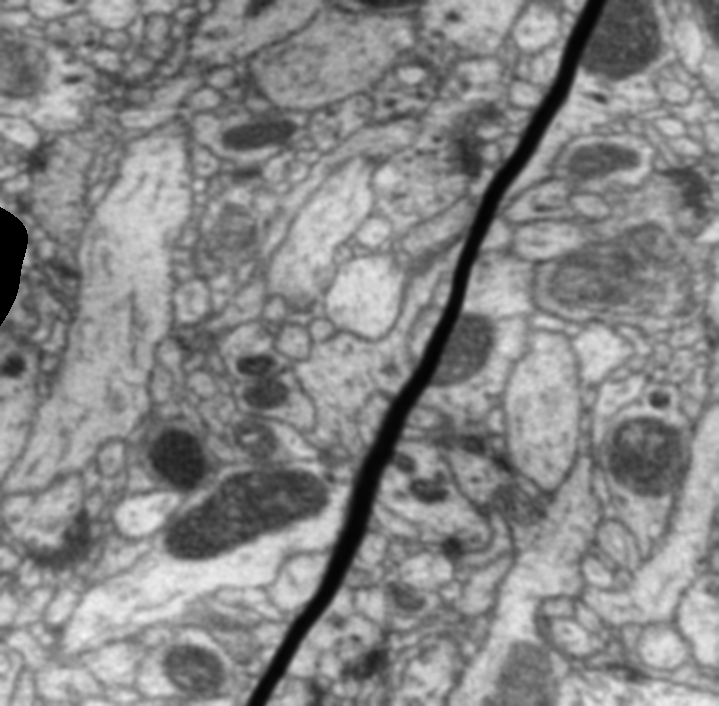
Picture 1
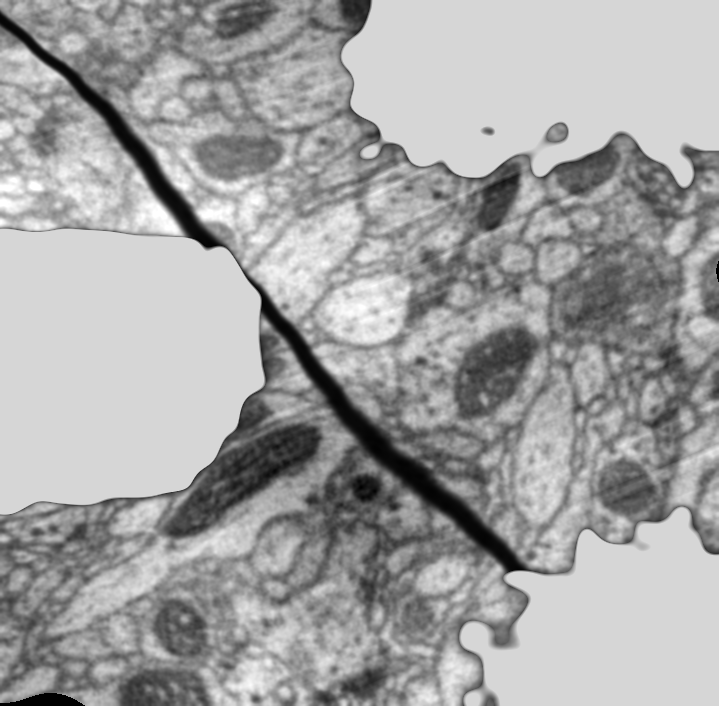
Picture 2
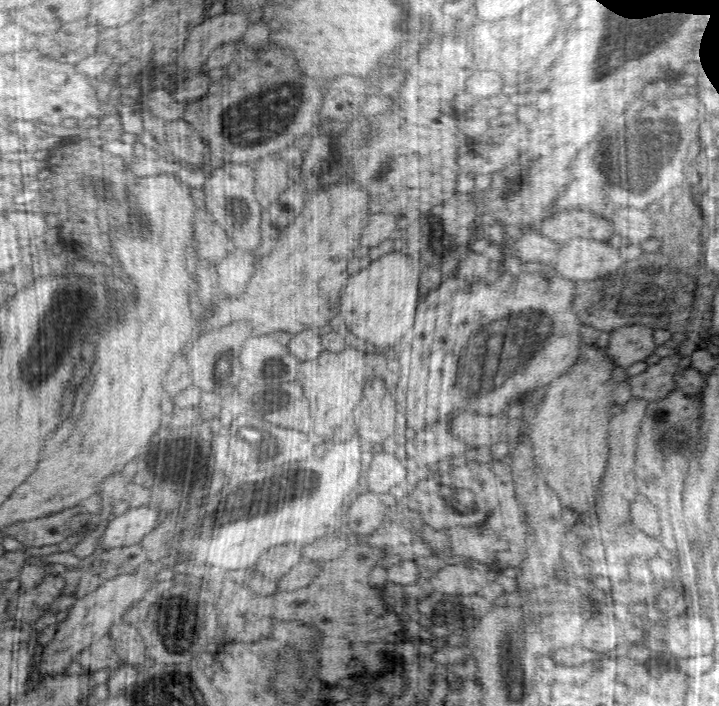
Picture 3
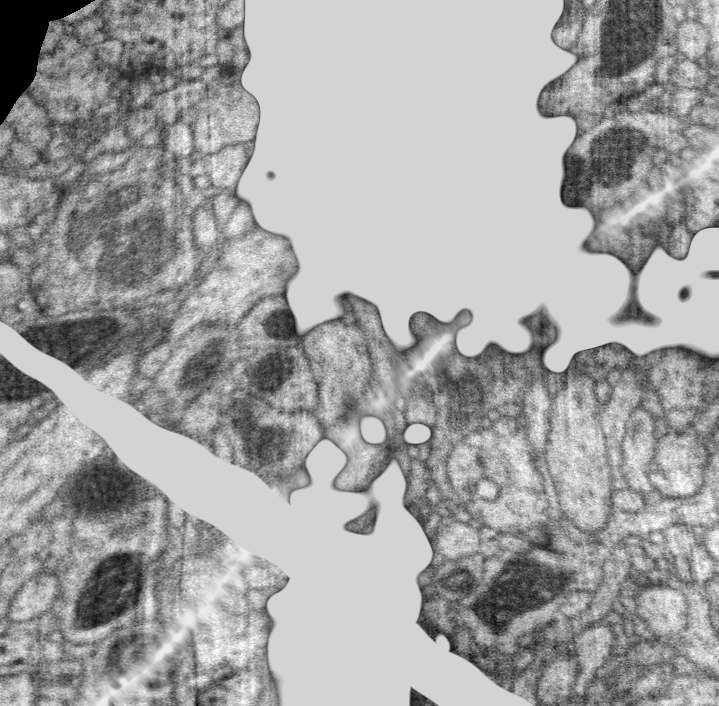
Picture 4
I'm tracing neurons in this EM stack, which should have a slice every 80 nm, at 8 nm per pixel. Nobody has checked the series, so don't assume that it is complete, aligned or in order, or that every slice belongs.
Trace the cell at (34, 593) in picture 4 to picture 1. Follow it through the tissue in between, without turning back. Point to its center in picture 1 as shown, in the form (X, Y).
(134, 516)

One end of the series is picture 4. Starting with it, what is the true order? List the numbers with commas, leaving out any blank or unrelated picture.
4, 3, 2, 1

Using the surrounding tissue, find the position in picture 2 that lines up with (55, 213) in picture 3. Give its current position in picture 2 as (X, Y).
(65, 214)

